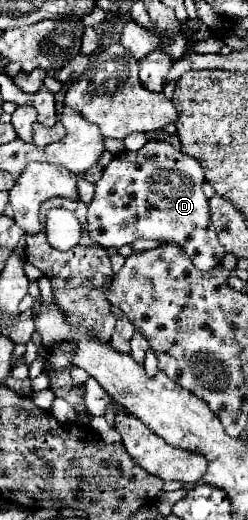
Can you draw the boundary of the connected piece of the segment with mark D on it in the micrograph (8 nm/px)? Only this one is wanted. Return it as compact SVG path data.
M150 140L140 150L130 152L124 150L112 158L112 162L104 168L102 178L96 182L94 198L88 204L88 234L90 238L104 248L120 248L124 244L132 244L138 238L146 240L162 240L162 242L178 242L192 258L194 266L202 272L208 272L222 264L226 250L222 248L218 234L210 222L208 198L202 192L204 172L196 158L176 150L168 142Z

